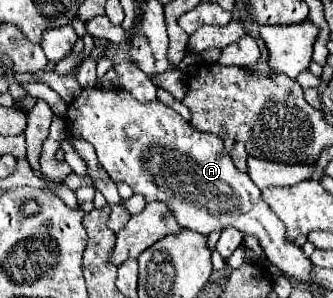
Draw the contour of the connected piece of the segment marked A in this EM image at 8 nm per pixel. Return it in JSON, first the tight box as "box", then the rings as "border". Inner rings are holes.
{"box":[65,88,313,282],"border":[[[87,88],[81,92],[75,102],[69,104],[65,114],[67,132],[73,138],[87,140],[93,144],[99,164],[105,168],[109,178],[113,182],[127,182],[135,194],[143,194],[147,202],[159,200],[167,204],[167,208],[175,214],[177,222],[183,228],[189,228],[193,232],[199,232],[203,236],[211,234],[213,230],[223,228],[237,228],[243,234],[253,234],[259,238],[265,256],[271,264],[275,264],[279,270],[299,278],[313,282],[311,272],[311,260],[303,254],[301,248],[285,240],[285,226],[281,220],[269,210],[269,206],[261,198],[261,190],[251,182],[251,178],[245,172],[239,172],[233,164],[233,160],[227,156],[223,142],[219,136],[209,132],[199,132],[197,128],[191,128],[181,114],[177,114],[173,108],[161,104],[159,100],[141,104],[137,102],[127,90],[117,88],[111,92],[101,92],[99,88]]]}

